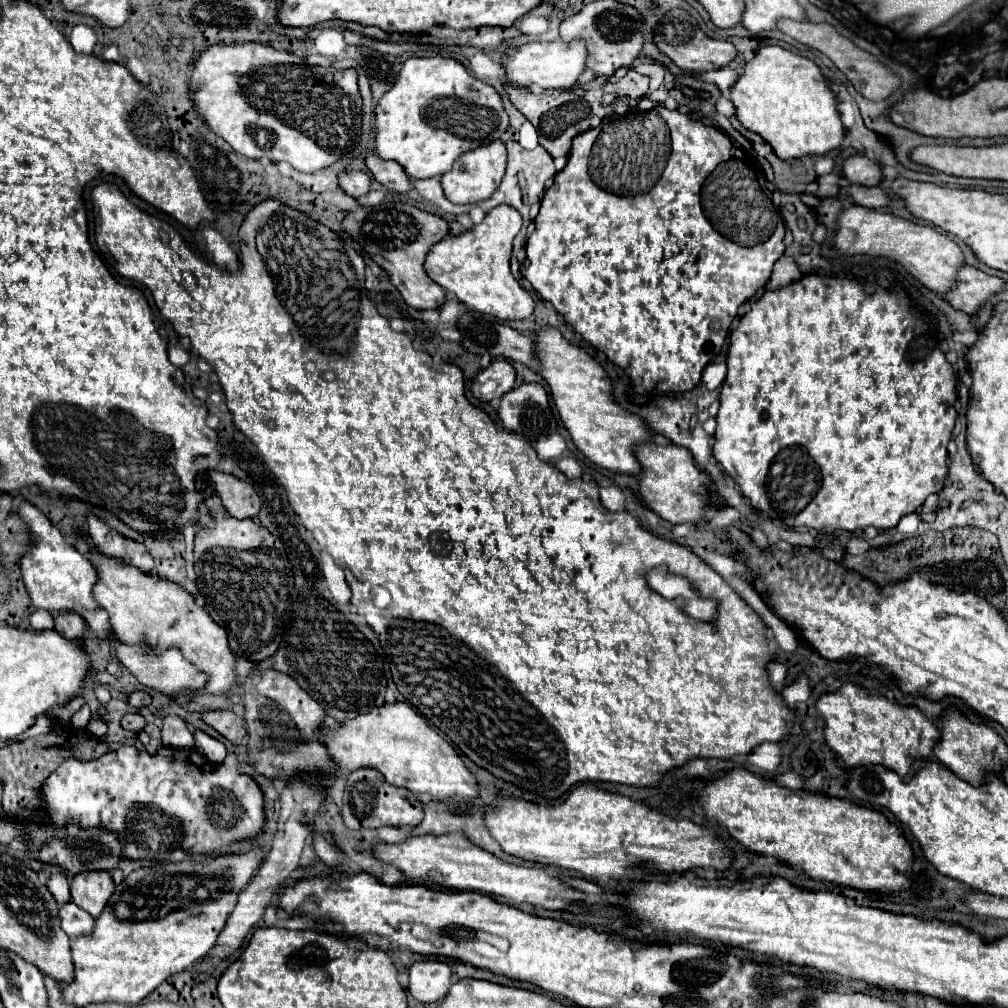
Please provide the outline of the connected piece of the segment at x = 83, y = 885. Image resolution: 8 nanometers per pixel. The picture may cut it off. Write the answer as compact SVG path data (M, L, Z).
M84 870L74 874L70 884L72 900L92 916L98 916L106 906L106 900L114 892L114 882L108 870Z

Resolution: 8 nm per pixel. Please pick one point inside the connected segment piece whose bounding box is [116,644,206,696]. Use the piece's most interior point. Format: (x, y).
(169, 672)

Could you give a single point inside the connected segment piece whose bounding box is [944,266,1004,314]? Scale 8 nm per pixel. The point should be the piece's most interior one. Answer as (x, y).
(974, 287)

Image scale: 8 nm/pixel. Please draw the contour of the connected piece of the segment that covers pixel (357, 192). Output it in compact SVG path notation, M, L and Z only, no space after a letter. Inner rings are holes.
M350 170L350 172L346 172L346 174L342 174L342 184L340 184L340 188L346 192L346 194L350 194L352 198L360 198L360 196L366 196L368 192L370 192L370 176L366 174L366 172L354 172L354 170Z

